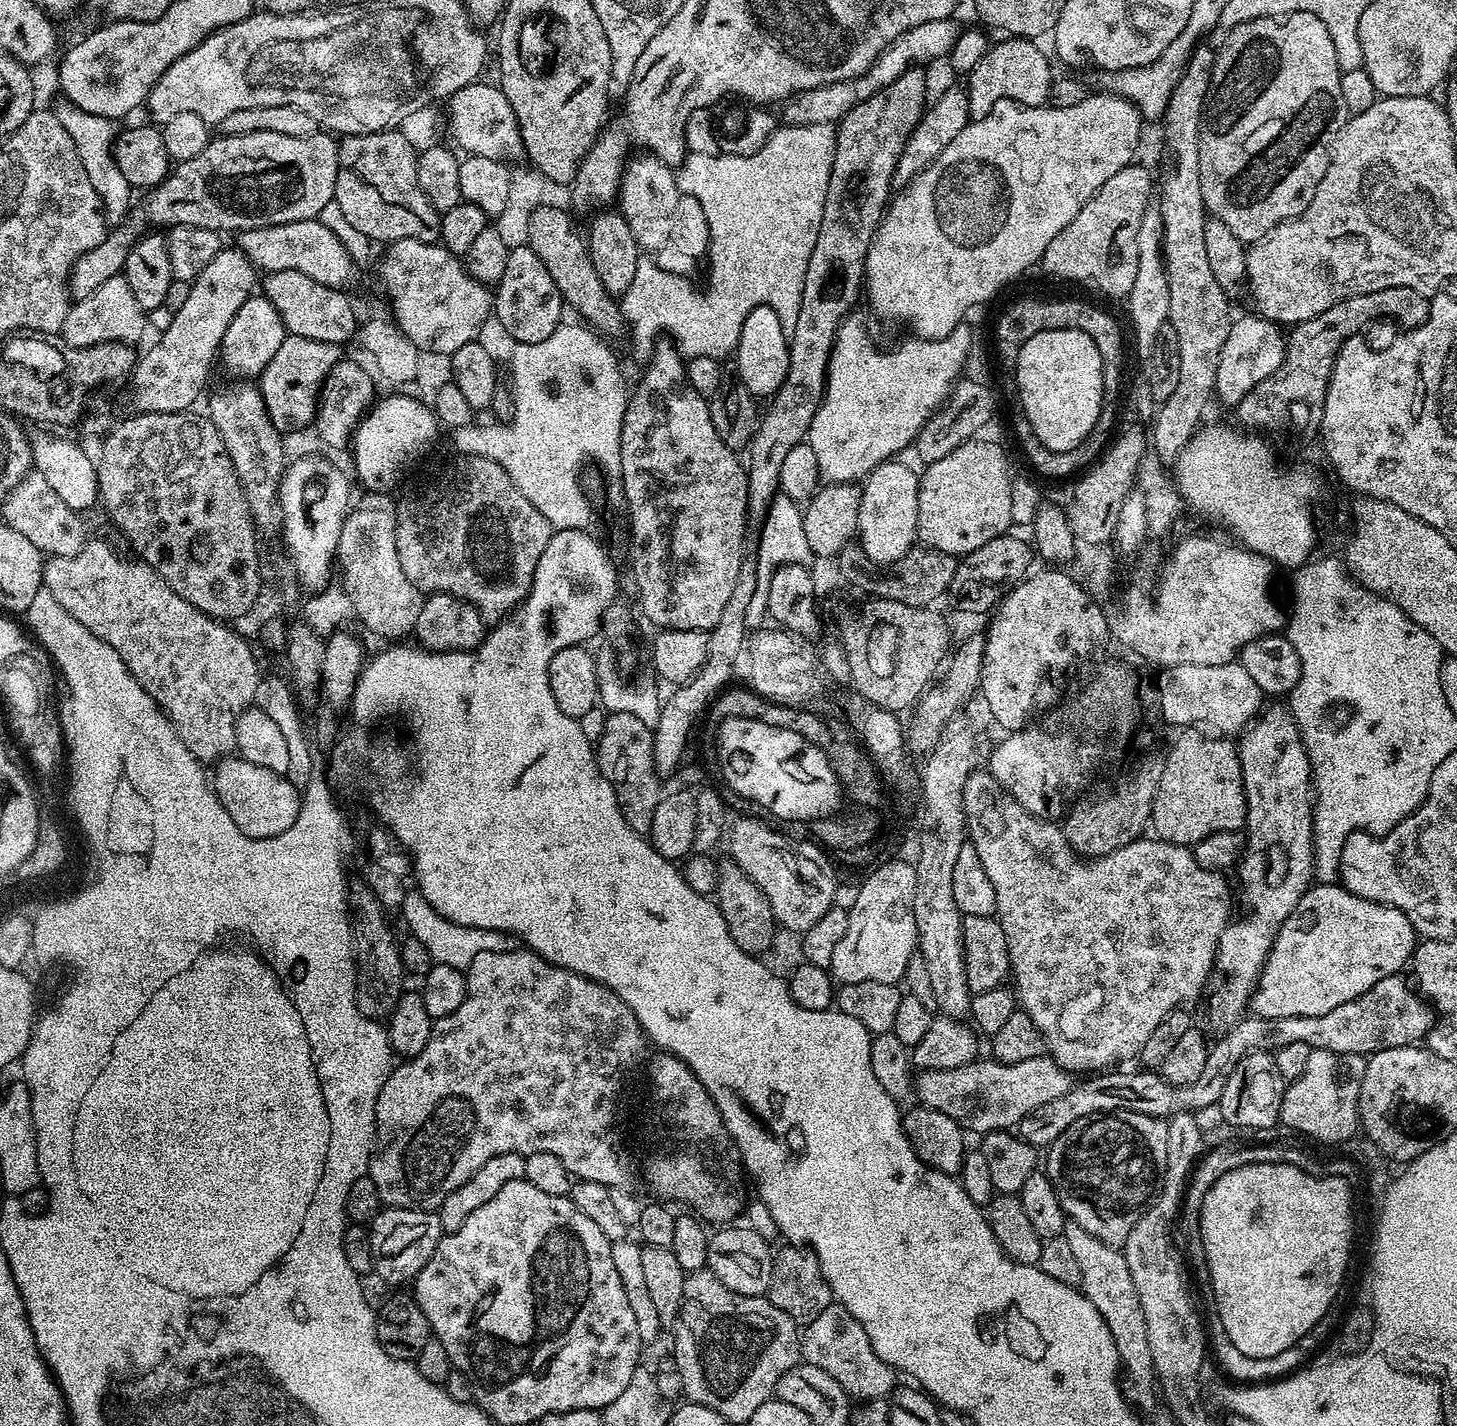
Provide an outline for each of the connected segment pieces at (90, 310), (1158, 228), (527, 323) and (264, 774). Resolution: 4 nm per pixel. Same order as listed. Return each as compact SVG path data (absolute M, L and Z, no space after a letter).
M124 275L110 278L110 282L102 282L90 298L75 301L69 307L66 318L62 322L59 335L63 343L71 348L89 348L95 344L131 344L144 332L145 309L138 306L138 298L134 298L134 290L130 290L130 282Z
M1150 210L1142 218L1142 226L1138 226L1138 274L1134 278L1134 286L1130 286L1130 294L1126 297L1128 316L1132 319L1132 332L1136 335L1136 348L1144 358L1150 355L1162 326L1168 323L1170 282L1166 282L1164 273L1163 247L1164 220L1159 211Z
M526 246L511 249L506 270L494 286L494 320L504 327L505 334L516 344L546 342L562 323L563 312L566 305L560 299L558 286L554 286L554 278L550 278L550 270L542 266L542 258Z
M225 758L215 768L216 777L211 777L210 783L222 806L226 806L226 814L234 818L234 826L238 826L242 834L261 840L274 838L282 834L282 830L290 830L290 826L294 826L300 809L299 798L297 792L279 780L280 773L239 758Z

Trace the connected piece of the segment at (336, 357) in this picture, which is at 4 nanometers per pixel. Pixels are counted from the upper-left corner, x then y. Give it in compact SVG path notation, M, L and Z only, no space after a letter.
M289 335L278 346L278 354L270 358L268 365L262 369L258 377L261 396L265 402L265 410L273 422L273 426L281 434L288 434L292 424L300 428L303 424L311 425L316 419L318 397L324 386L324 379L334 370L334 366L342 359L342 348L330 342L314 342L314 338L302 338Z

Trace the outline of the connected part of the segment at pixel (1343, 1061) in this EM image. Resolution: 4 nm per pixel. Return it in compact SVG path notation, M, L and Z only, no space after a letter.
M1313 1048L1306 1070L1285 1087L1280 1124L1324 1144L1340 1144L1350 1139L1358 1132L1358 1090L1362 1090L1367 1065L1367 1059L1358 1054L1338 1054L1334 1050Z

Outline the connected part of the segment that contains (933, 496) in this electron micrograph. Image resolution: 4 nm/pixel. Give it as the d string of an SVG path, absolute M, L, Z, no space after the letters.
M973 438L958 450L950 450L946 458L938 458L938 462L927 465L919 473L920 489L918 490L918 526L916 534L919 543L928 549L936 549L959 558L991 539L1005 535L1013 527L1010 498L1013 477L1008 474L1008 460L1004 452L992 440Z

